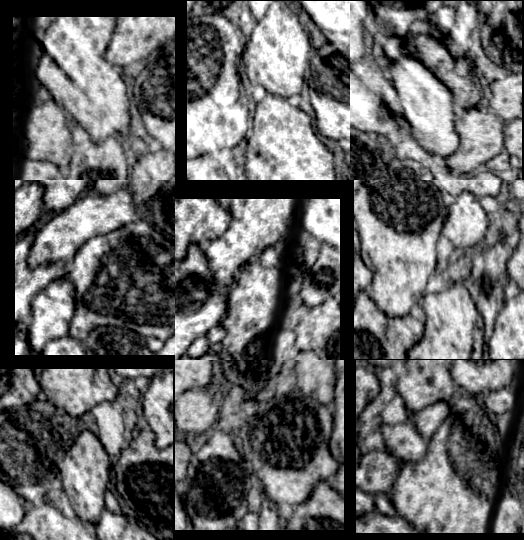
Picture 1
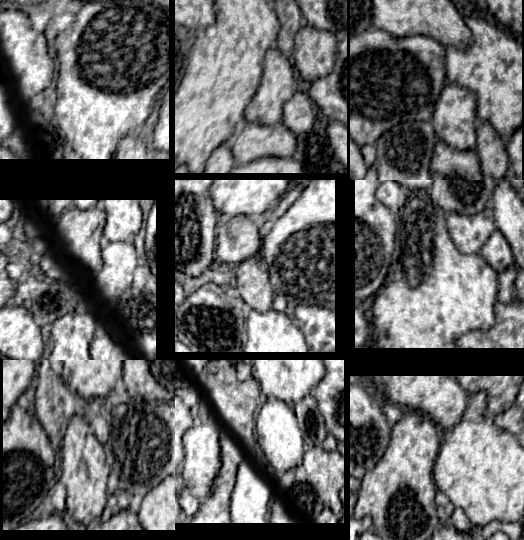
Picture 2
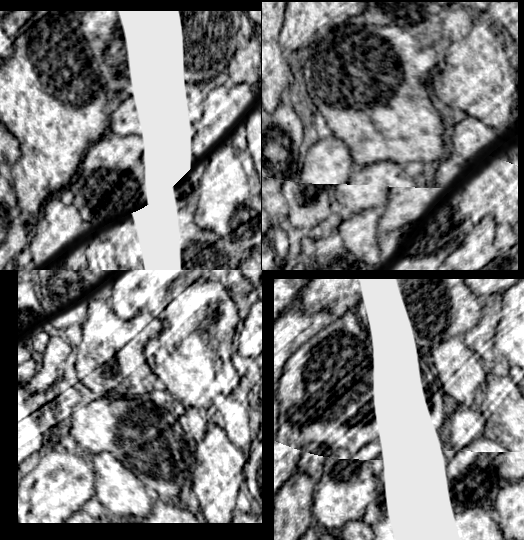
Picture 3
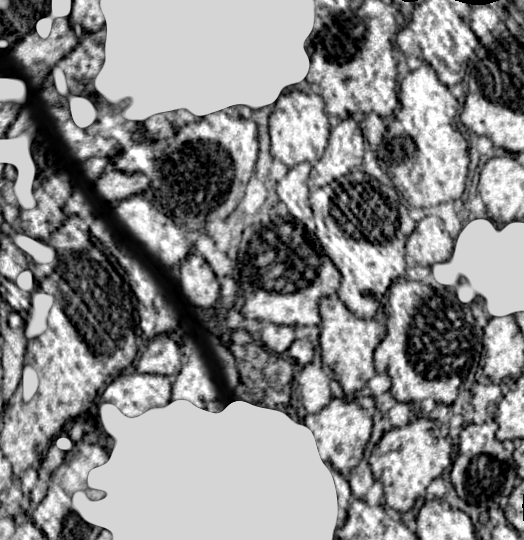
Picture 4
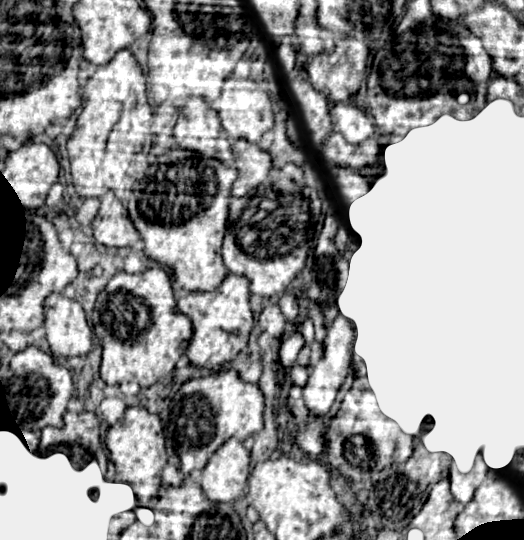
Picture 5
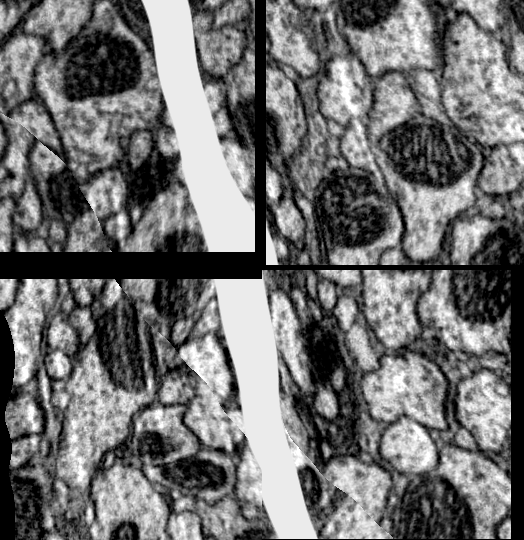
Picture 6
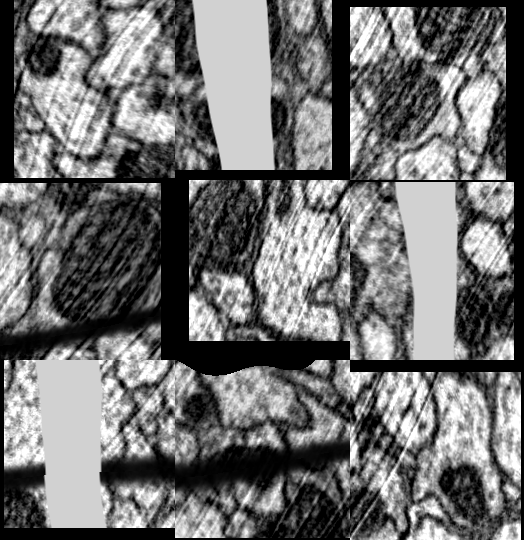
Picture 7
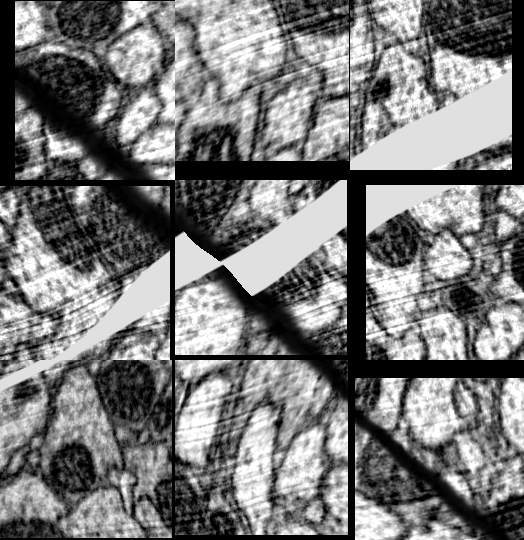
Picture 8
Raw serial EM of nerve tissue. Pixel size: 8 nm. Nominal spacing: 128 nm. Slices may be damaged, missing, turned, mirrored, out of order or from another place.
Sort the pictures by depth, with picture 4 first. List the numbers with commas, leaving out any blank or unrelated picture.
4, 6, 5, 3, 1, 8, 2, 7

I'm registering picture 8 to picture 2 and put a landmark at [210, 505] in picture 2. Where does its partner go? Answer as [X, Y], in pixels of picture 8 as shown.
[293, 509]

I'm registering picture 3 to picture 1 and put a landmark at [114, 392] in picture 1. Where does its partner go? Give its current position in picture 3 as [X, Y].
[240, 378]

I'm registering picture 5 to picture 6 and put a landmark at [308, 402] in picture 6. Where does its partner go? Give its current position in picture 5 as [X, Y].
[326, 398]

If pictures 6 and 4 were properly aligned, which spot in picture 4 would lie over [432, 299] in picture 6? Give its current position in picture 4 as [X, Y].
[394, 355]

